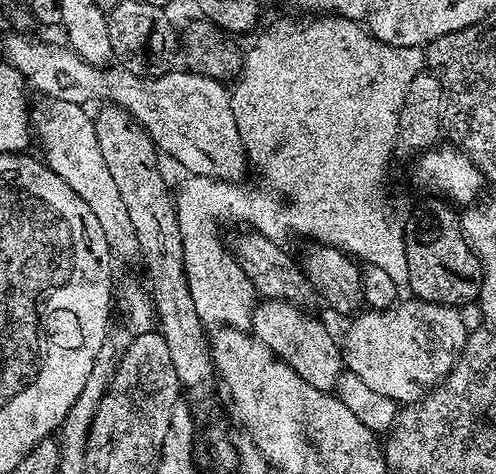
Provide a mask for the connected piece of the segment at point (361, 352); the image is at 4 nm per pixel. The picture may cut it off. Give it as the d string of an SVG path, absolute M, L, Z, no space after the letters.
M414 298L396 303L393 308L360 311L350 321L347 337L341 340L346 371L357 374L365 386L385 394L385 398L422 401L428 390L447 379L467 346L469 327L459 312L455 306Z

